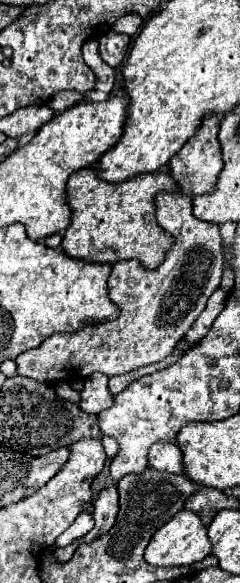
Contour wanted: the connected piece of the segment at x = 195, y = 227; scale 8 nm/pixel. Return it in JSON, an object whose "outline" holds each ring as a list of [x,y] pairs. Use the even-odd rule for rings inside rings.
{"outline":[[[180,189],[158,193],[154,205],[156,221],[174,237],[162,265],[148,271],[134,259],[114,263],[108,279],[108,295],[120,307],[120,315],[114,321],[88,325],[78,333],[56,333],[38,349],[18,355],[16,373],[20,377],[52,385],[76,377],[86,379],[92,373],[114,377],[162,361],[172,353],[174,345],[204,311],[208,297],[220,287],[224,245],[218,225],[196,219],[192,215],[192,197]]]}

